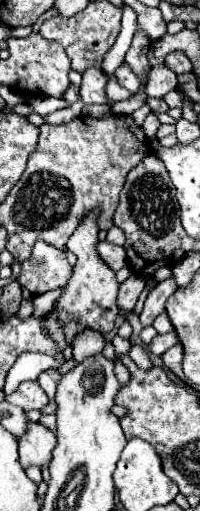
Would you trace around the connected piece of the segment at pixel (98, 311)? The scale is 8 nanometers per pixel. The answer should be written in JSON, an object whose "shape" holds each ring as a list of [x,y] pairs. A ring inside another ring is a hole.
{"shape":[[[101,208],[89,210],[89,214],[85,214],[85,218],[77,226],[77,230],[71,234],[71,238],[67,242],[67,250],[71,250],[77,256],[77,264],[73,268],[71,280],[67,282],[65,294],[61,294],[61,298],[59,298],[59,308],[45,316],[49,320],[49,332],[53,332],[53,338],[57,338],[57,344],[61,350],[83,328],[93,328],[103,334],[113,330],[115,318],[119,314],[119,308],[115,304],[119,282],[115,280],[115,272],[103,264],[103,260],[97,252],[97,244],[99,244],[97,216],[99,214],[101,214]]]}

